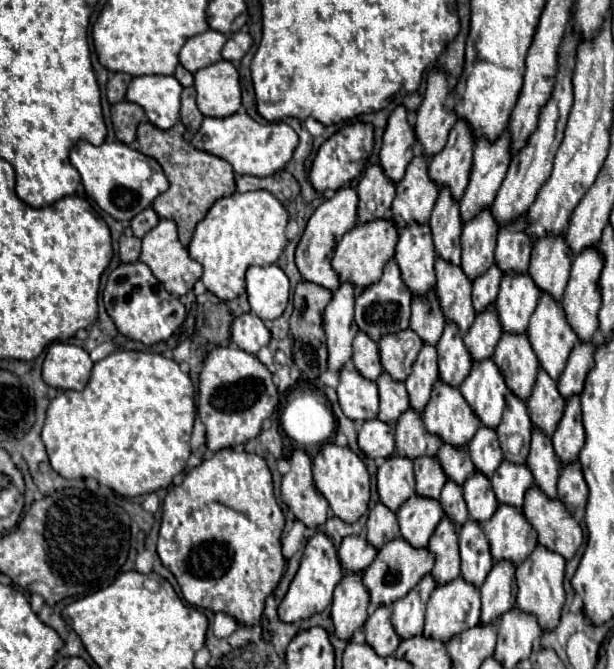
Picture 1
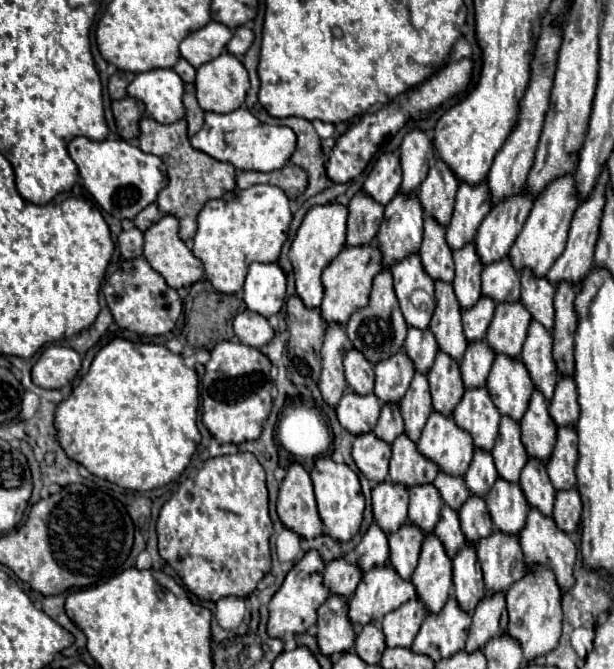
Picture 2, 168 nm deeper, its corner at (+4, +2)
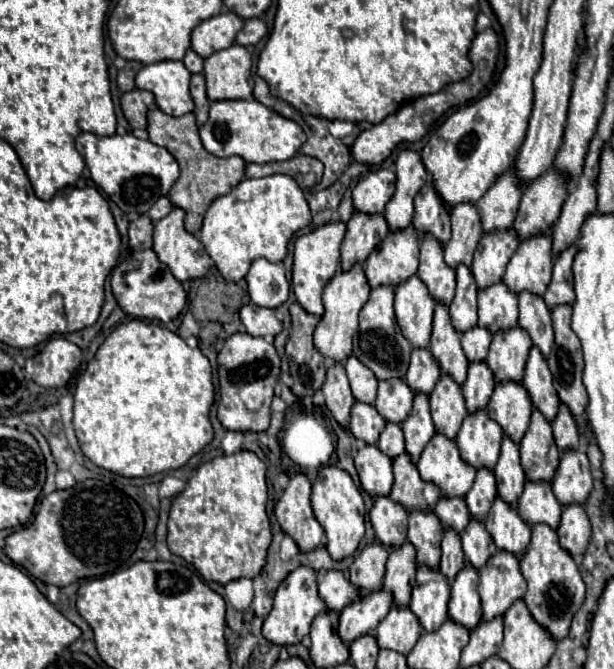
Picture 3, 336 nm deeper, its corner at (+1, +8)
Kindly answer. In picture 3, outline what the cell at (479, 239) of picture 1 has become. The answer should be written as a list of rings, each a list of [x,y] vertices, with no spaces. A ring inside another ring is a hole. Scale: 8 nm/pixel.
[[[463,263],[457,265],[457,291],[455,291],[455,297],[449,305],[449,311],[451,311],[453,327],[457,331],[463,333],[463,329],[471,329],[471,325],[477,325],[477,283],[475,283],[475,277],[473,277],[471,269]]]

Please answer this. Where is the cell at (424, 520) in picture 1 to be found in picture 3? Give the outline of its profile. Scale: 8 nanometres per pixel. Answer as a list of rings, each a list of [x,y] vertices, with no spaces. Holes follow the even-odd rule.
[[[409,541],[399,545],[397,549],[389,551],[387,559],[387,573],[385,573],[385,589],[391,589],[395,597],[395,605],[409,605],[411,589],[415,583],[415,569],[417,569],[417,549]]]

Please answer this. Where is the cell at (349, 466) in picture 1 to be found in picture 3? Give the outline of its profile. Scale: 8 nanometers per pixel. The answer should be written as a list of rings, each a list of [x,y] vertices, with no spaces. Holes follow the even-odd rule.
[[[327,465],[319,471],[315,483],[313,483],[313,495],[311,495],[311,505],[317,521],[325,529],[327,535],[327,551],[333,559],[343,559],[351,555],[363,533],[365,533],[365,503],[361,497],[361,491],[353,483],[351,475],[335,465]]]

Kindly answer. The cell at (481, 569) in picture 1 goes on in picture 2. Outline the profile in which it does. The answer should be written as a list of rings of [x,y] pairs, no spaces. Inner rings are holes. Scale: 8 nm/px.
[[[464,545],[462,551],[452,559],[454,571],[454,599],[472,615],[476,603],[484,599],[484,579],[482,569],[476,557],[476,549],[472,545]]]

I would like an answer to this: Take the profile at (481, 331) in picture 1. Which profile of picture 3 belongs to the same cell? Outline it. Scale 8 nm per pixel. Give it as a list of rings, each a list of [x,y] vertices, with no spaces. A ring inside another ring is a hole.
[[[471,361],[469,373],[463,383],[463,397],[467,403],[467,411],[479,409],[479,405],[487,405],[495,387],[495,375],[485,361]]]

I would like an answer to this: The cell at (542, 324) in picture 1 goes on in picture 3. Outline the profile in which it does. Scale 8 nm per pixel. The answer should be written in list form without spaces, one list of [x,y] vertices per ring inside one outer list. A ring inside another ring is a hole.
[[[535,345],[529,351],[523,385],[531,395],[533,407],[539,409],[549,421],[553,421],[553,417],[557,415],[557,409],[559,409],[559,397],[555,393],[553,377],[547,367],[547,361],[545,361],[543,353],[539,353],[539,349],[535,349]]]

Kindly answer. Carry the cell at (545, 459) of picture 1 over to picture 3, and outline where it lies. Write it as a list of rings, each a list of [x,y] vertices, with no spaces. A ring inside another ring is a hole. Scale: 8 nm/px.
[[[527,481],[523,495],[519,497],[517,511],[529,525],[547,523],[553,529],[559,525],[561,503],[557,501],[549,481]],[[521,505],[521,509],[519,509]]]

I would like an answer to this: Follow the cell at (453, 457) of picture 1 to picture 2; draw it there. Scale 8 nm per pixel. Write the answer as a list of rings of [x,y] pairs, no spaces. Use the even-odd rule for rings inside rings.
[[[438,473],[434,487],[440,491],[440,499],[444,501],[444,505],[452,507],[454,511],[458,511],[462,507],[464,499],[468,499],[468,495],[470,495],[462,477],[450,477],[446,473]]]

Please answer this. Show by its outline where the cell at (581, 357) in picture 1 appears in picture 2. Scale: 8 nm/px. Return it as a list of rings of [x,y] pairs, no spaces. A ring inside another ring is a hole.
[[[570,377],[558,379],[558,385],[556,385],[556,391],[550,401],[548,411],[550,411],[556,427],[574,427],[576,425],[580,409],[576,403],[574,379],[570,379]]]

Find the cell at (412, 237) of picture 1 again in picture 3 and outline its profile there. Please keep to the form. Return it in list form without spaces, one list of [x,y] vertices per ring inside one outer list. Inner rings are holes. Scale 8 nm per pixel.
[[[411,275],[395,287],[395,317],[413,347],[429,345],[433,309],[435,299],[417,275]]]

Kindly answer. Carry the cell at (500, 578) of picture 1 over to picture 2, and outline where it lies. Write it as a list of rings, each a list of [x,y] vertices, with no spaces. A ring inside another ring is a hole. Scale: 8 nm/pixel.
[[[502,593],[486,597],[478,603],[472,615],[472,627],[466,641],[466,651],[480,651],[490,639],[500,637],[506,631],[508,613],[506,599]]]

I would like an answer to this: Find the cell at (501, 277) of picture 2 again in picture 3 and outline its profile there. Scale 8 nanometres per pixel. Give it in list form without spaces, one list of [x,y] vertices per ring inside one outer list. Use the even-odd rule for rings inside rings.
[[[503,281],[479,289],[479,325],[487,325],[491,333],[495,329],[509,329],[517,325],[517,293]]]

